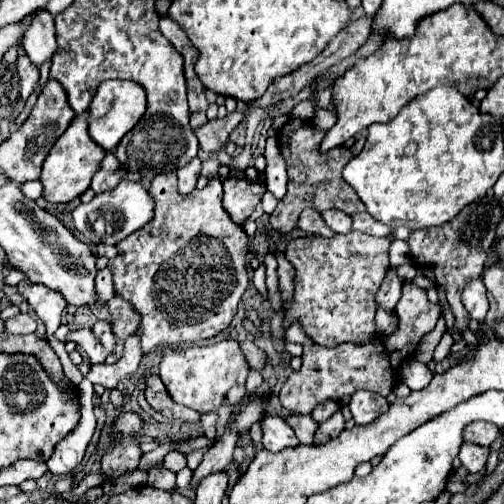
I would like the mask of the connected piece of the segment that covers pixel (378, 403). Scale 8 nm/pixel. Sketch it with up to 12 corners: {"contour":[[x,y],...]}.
{"contour":[[355,392],[349,402],[353,420],[369,424],[389,402],[373,392]]}

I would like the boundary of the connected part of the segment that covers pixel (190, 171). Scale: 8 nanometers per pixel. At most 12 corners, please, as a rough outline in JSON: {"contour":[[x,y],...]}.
{"contour":[[193,158],[177,170],[179,192],[189,194],[201,174],[201,160]]}

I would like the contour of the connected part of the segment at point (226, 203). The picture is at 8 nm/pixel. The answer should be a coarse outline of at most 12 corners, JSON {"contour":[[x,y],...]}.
{"contour":[[223,180],[223,208],[243,224],[261,202],[261,182]]}

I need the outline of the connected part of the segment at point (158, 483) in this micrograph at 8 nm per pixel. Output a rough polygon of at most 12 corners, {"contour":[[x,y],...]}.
{"contour":[[155,466],[155,488],[173,490],[175,472]]}

